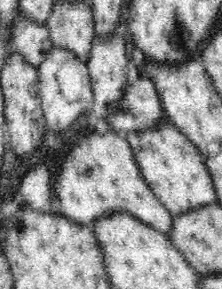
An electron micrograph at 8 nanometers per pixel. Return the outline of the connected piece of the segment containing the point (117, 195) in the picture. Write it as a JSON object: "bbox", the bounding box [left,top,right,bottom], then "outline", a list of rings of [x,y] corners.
{"bbox":[55,127,173,234],"outline":[[[102,127],[98,132],[81,136],[76,141],[69,141],[69,152],[61,162],[55,182],[56,194],[61,203],[61,215],[81,226],[92,226],[95,220],[103,216],[111,216],[111,212],[128,212],[149,227],[169,234],[173,228],[173,214],[155,196],[147,181],[143,178],[139,166],[136,164],[135,153],[127,139],[113,130]]]}

